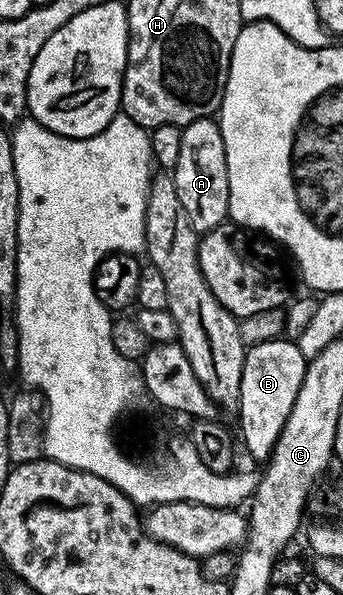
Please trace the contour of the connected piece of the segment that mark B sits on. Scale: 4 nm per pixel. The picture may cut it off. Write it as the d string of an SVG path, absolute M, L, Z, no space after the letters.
M287 338L263 340L245 351L242 387L239 391L240 434L247 452L259 462L267 461L272 455L282 426L293 409L294 399L304 381L307 361L299 345Z

